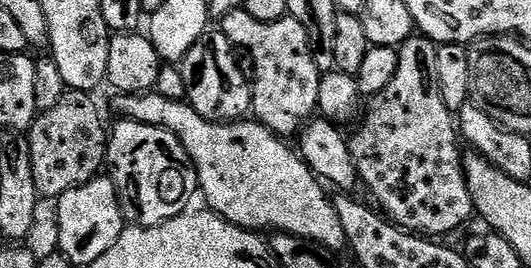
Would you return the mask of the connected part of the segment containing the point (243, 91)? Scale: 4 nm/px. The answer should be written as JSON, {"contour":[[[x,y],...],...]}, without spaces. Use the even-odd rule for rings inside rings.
{"contour":[[[208,31],[184,55],[181,68],[187,92],[185,100],[194,107],[197,115],[210,121],[238,121],[252,112],[249,77],[243,74],[234,52],[231,40],[223,32]]]}

